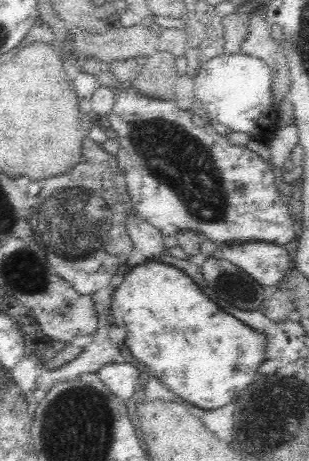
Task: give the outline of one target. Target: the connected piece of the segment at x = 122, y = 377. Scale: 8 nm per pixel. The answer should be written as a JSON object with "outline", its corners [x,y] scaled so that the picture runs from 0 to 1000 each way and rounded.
{"outline":[[[382,779],[372,785],[327,792],[311,803],[311,813],[359,852],[411,863],[440,848],[440,839],[456,829],[450,820],[463,820],[450,803],[456,803],[453,796]]]}

